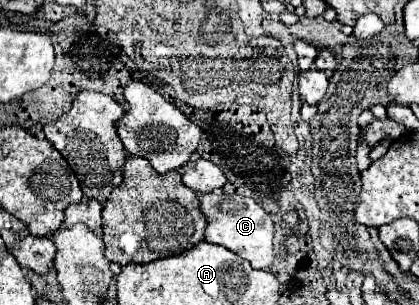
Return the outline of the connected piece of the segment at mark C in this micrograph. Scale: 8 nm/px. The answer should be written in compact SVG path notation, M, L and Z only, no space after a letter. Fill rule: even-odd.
M219 193L199 195L199 201L201 201L201 211L209 221L205 231L205 239L209 243L217 243L231 249L239 257L247 259L255 269L271 269L275 261L273 221L263 211L261 205L257 205L249 197L233 197L233 195L219 195Z

